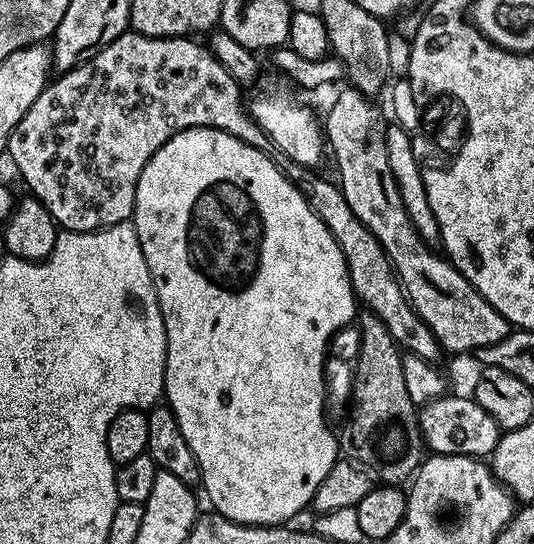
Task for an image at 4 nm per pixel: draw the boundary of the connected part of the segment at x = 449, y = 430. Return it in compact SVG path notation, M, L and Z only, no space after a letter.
M445 394L419 409L419 427L427 451L442 456L474 456L488 458L498 446L502 430L471 395Z

